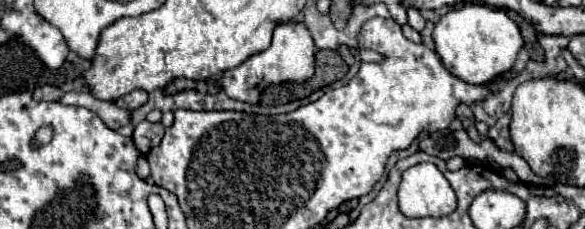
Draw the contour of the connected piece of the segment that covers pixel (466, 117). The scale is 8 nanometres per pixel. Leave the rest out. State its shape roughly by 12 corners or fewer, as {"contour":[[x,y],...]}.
{"contour":[[460,104],[456,108],[456,118],[464,124],[476,144],[482,138],[474,126],[474,114],[470,106]]}

